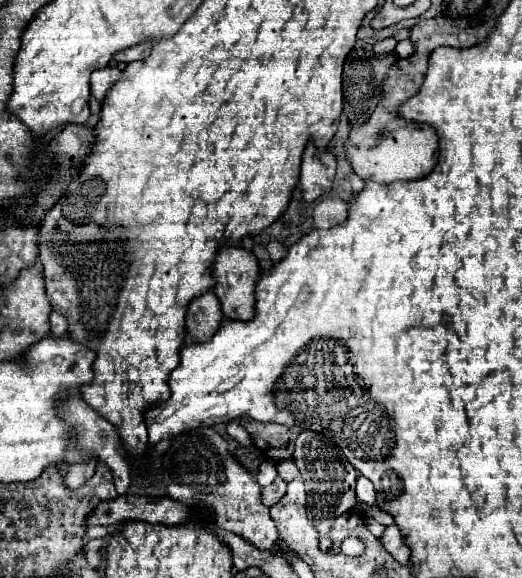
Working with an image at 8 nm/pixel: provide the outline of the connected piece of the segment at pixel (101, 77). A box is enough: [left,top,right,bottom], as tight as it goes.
[90,67,120,101]

